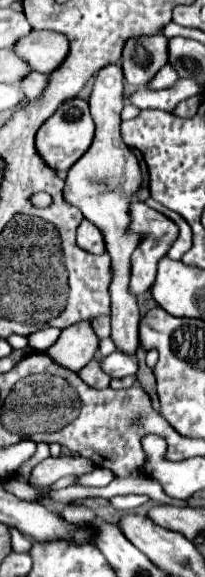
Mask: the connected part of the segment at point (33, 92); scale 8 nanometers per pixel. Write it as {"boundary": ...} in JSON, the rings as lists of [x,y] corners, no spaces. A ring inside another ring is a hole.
{"boundary":[[[29,71],[29,73],[19,81],[19,89],[21,89],[21,93],[25,95],[25,99],[35,101],[35,99],[41,95],[45,83],[47,83],[47,75]]]}

